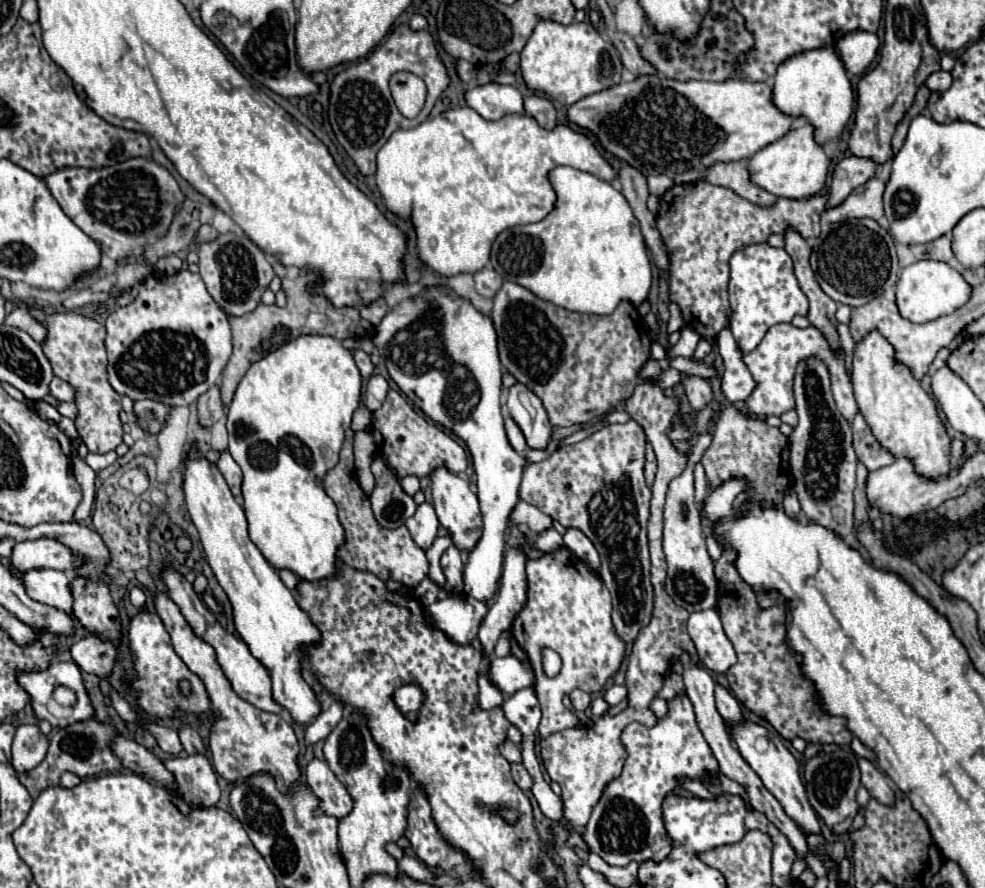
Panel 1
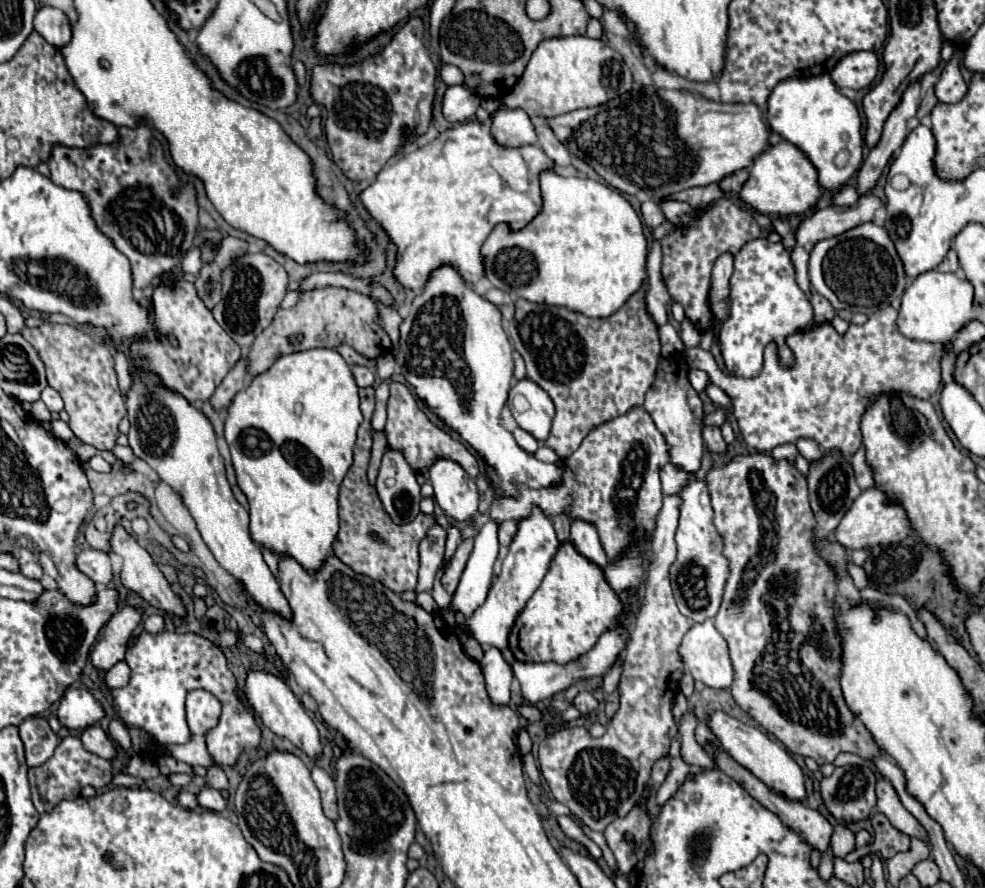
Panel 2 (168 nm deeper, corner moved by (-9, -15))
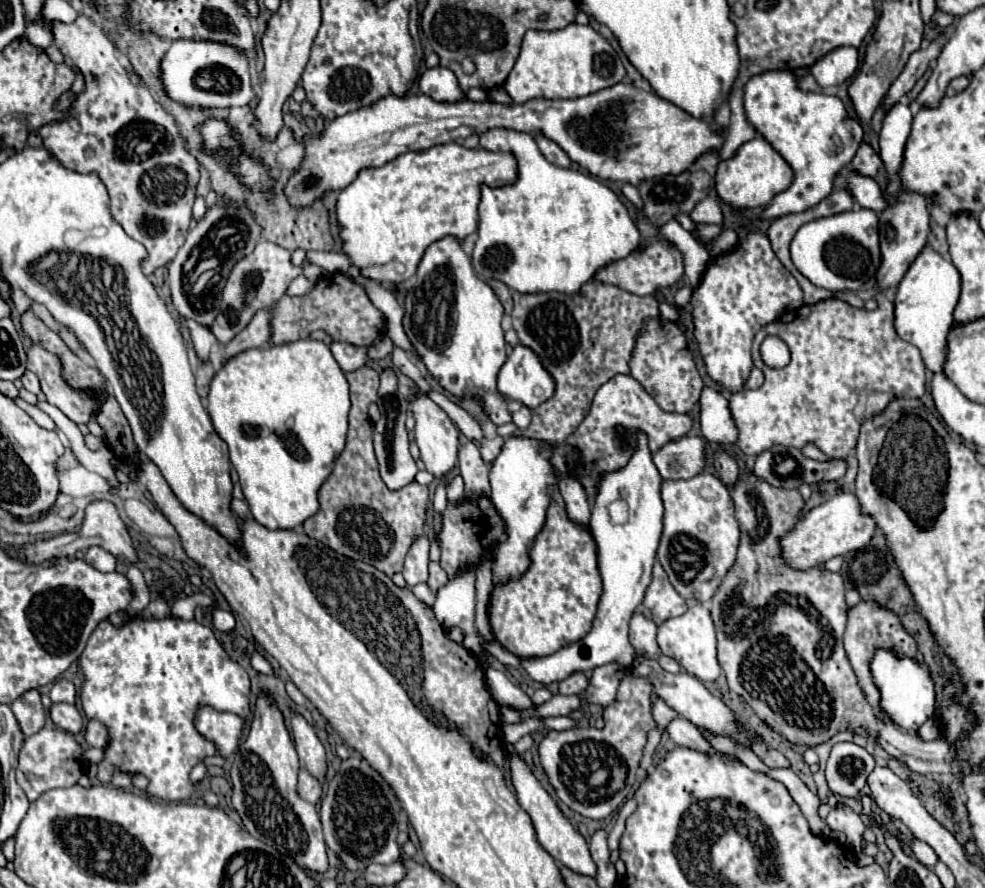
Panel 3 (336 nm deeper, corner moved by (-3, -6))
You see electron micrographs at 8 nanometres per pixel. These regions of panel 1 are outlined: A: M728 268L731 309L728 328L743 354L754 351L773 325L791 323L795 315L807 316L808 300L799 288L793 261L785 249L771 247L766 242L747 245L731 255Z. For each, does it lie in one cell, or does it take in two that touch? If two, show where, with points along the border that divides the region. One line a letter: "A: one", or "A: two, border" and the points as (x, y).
A: one

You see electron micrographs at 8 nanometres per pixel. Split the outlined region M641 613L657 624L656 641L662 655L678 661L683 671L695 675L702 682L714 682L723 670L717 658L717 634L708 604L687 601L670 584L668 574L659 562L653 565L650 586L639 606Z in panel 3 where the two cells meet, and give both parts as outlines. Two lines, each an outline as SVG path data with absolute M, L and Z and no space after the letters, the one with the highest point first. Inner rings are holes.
M656 561L650 586L646 588L644 599L639 606L641 613L654 623L660 624L666 619L684 615L688 610L687 602L672 587L668 574Z
M688 601L687 606L688 610L684 615L669 618L657 624L656 641L662 655L668 655L678 661L683 671L695 675L704 683L714 682L723 674L717 658L717 634L714 620L708 604Z

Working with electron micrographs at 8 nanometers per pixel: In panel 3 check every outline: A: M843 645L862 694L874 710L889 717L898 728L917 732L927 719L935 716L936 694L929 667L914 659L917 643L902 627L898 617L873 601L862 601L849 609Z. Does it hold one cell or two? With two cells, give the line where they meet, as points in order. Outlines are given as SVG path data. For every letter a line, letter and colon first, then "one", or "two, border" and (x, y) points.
A: two, border (913, 658), (899, 656), (884, 647), (874, 652), (869, 669), (880, 696), (880, 710)

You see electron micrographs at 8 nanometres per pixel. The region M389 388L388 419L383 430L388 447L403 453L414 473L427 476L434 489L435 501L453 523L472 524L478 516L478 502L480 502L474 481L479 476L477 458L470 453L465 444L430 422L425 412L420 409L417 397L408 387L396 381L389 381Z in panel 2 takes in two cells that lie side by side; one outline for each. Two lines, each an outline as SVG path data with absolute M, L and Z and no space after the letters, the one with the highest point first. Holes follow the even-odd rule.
M389 381L390 396L387 404L388 419L386 427L384 427L384 435L388 447L403 453L407 463L412 471L417 474L428 476L429 468L434 465L437 460L447 458L460 464L464 472L468 473L470 478L479 476L479 464L475 455L472 455L465 444L459 442L458 439L450 436L430 422L425 412L420 409L419 401L415 395L402 383Z
M441 458L429 468L427 480L433 486L434 499L453 523L472 524L478 516L480 502L473 478L455 461Z

